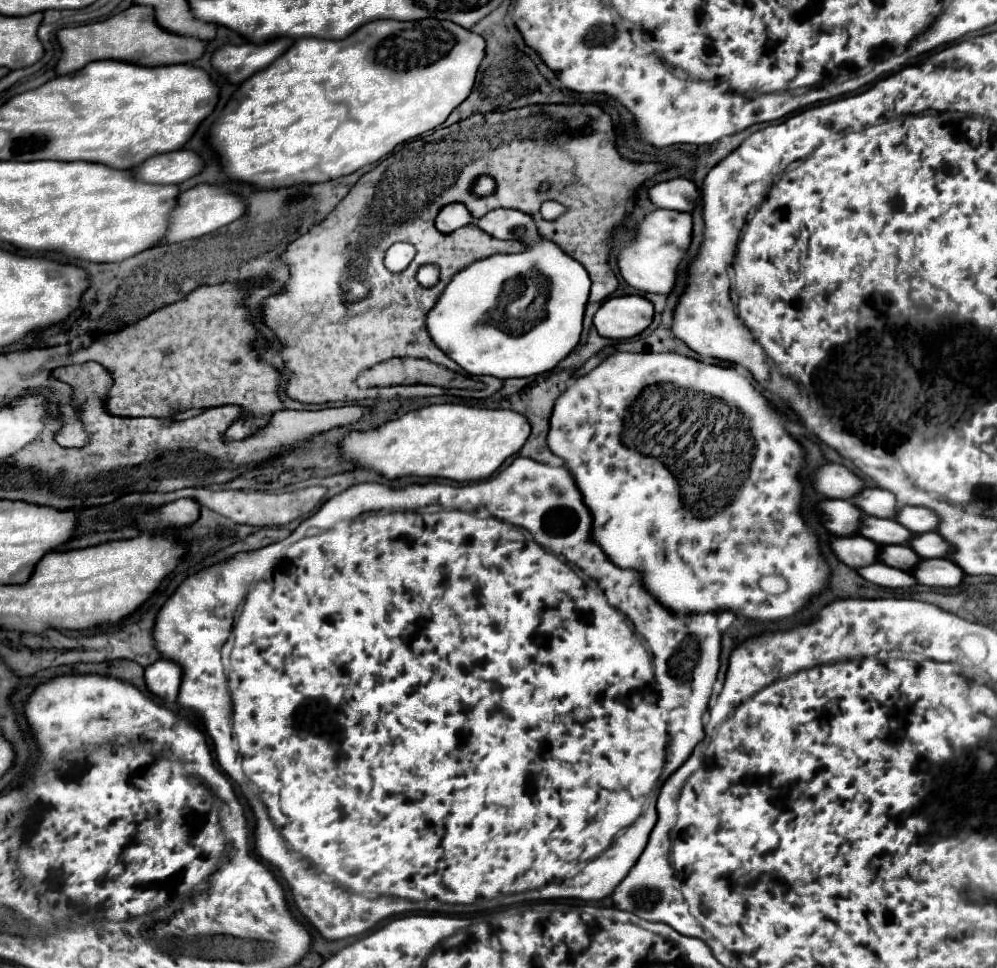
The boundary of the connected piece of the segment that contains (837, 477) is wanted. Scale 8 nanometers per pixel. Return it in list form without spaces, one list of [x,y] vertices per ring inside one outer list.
[[[825,464],[815,472],[815,490],[827,498],[849,500],[855,496],[845,494],[861,494],[865,482],[843,464]]]

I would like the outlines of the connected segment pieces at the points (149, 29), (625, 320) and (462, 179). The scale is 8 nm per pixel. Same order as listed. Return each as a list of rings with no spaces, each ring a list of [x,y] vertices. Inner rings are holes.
[[[131,6],[109,20],[63,28],[57,32],[63,48],[63,56],[57,62],[57,74],[71,74],[81,70],[85,64],[95,60],[123,60],[139,66],[161,66],[161,64],[185,64],[201,58],[209,46],[207,40],[173,34],[159,26],[155,10],[149,6]]]
[[[639,294],[613,296],[595,314],[595,328],[605,338],[633,338],[641,334],[654,318],[654,306]]]
[[[531,104],[517,110],[507,112],[477,112],[463,122],[457,122],[447,128],[439,128],[423,138],[403,144],[391,156],[381,160],[371,172],[363,174],[359,182],[351,188],[351,192],[337,204],[337,208],[317,226],[311,226],[311,232],[293,240],[287,250],[279,256],[281,262],[289,268],[289,280],[285,288],[273,296],[267,296],[261,304],[261,318],[267,328],[271,328],[281,342],[281,360],[289,370],[289,380],[285,392],[289,398],[299,400],[303,404],[325,404],[325,402],[359,402],[359,400],[399,400],[399,398],[425,398],[425,396],[439,396],[439,394],[455,394],[463,398],[487,398],[501,388],[501,380],[493,376],[485,376],[483,390],[443,390],[443,388],[429,388],[429,386],[395,386],[395,398],[389,394],[377,394],[377,388],[361,390],[353,384],[359,372],[367,370],[367,366],[375,366],[379,362],[391,360],[395,356],[409,356],[409,358],[427,358],[429,362],[447,366],[449,370],[457,370],[457,364],[447,358],[433,342],[425,328],[425,314],[437,302],[443,288],[451,282],[451,278],[463,270],[465,266],[473,264],[475,260],[487,258],[491,254],[513,254],[523,252],[525,244],[519,240],[497,240],[483,232],[477,224],[467,224],[457,228],[451,234],[441,234],[435,228],[435,216],[439,210],[451,202],[461,202],[467,206],[469,214],[479,220],[487,212],[495,208],[515,208],[529,214],[535,224],[537,232],[543,240],[555,242],[565,254],[573,260],[581,262],[583,268],[591,276],[591,302],[605,300],[615,288],[617,278],[609,266],[611,254],[611,236],[615,234],[615,226],[621,226],[625,218],[635,208],[635,194],[639,186],[653,178],[655,174],[667,170],[665,164],[643,164],[625,160],[615,146],[615,128],[613,120],[607,112],[603,112],[595,104]],[[487,174],[495,180],[497,188],[495,194],[477,198],[469,192],[471,182]],[[541,182],[549,182],[551,190],[541,194],[537,192]],[[545,200],[555,200],[563,204],[567,210],[561,220],[547,222],[541,218],[539,208]],[[393,242],[409,242],[417,248],[415,260],[409,264],[407,270],[399,274],[391,274],[383,266],[383,258],[387,248]],[[421,264],[437,264],[441,268],[441,280],[433,288],[421,288],[415,280],[417,268]]]

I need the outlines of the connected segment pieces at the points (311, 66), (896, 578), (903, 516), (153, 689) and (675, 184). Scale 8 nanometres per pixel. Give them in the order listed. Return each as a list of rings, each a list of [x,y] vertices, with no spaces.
[[[373,20],[363,24],[359,30],[355,30],[345,40],[321,40],[321,38],[301,38],[295,40],[295,44],[279,56],[269,68],[253,74],[249,80],[245,80],[239,90],[233,94],[233,98],[223,108],[221,116],[213,122],[209,144],[217,150],[221,156],[221,166],[227,178],[237,182],[255,184],[261,188],[279,188],[279,186],[291,186],[301,182],[327,182],[339,176],[347,176],[367,164],[377,162],[385,154],[389,154],[397,144],[417,138],[423,132],[429,132],[437,126],[441,126],[447,116],[471,94],[475,84],[475,74],[483,62],[485,54],[485,38],[463,30],[463,26],[455,26],[455,22],[443,22],[443,20],[419,20],[419,22],[399,22],[399,20]]]
[[[875,562],[871,566],[865,566],[861,570],[857,570],[865,580],[877,584],[877,586],[885,586],[885,588],[909,588],[915,586],[915,576],[903,570],[895,570],[883,562]]]
[[[903,506],[897,512],[897,522],[901,522],[905,528],[909,528],[915,534],[923,532],[935,532],[939,526],[939,516],[929,510],[929,508],[919,508],[919,506]]]
[[[161,658],[145,668],[145,682],[151,694],[157,694],[157,698],[161,698],[163,702],[173,704],[177,700],[181,684],[181,668],[179,664]]]
[[[675,178],[675,180],[655,184],[649,190],[649,198],[659,208],[677,210],[677,212],[693,212],[695,200],[699,198],[699,192],[691,180]]]

